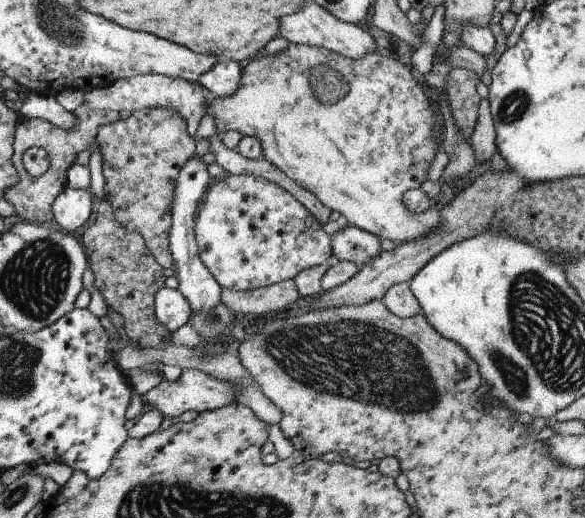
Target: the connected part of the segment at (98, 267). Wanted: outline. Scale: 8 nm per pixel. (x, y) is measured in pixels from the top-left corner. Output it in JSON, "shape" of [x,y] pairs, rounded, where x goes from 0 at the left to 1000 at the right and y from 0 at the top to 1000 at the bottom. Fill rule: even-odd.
{"shape":[[[178,384],[159,394],[156,423],[138,448],[138,479],[149,492],[159,527],[159,550],[173,566],[190,600],[210,612],[215,656],[227,654],[239,670],[280,670],[291,649],[265,614],[263,568],[280,554],[277,515],[267,508],[243,456],[215,446],[193,417],[190,396]]]}

